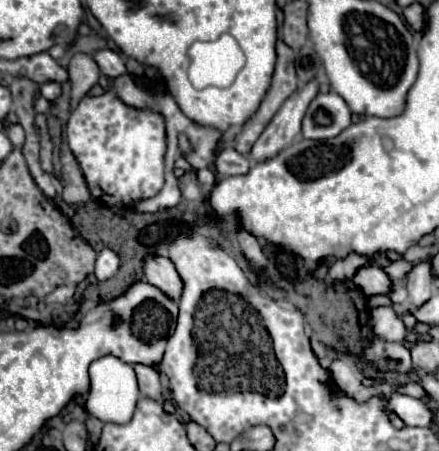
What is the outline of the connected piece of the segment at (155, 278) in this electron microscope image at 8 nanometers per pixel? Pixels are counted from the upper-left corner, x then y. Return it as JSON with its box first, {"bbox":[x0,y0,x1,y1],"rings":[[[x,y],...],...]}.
{"bbox":[143,255,183,301],"rings":[[[147,255],[143,259],[143,275],[145,275],[145,281],[159,287],[171,299],[177,301],[181,297],[183,281],[179,279],[179,273],[175,271],[175,265],[171,263],[171,259],[163,255]]]}

